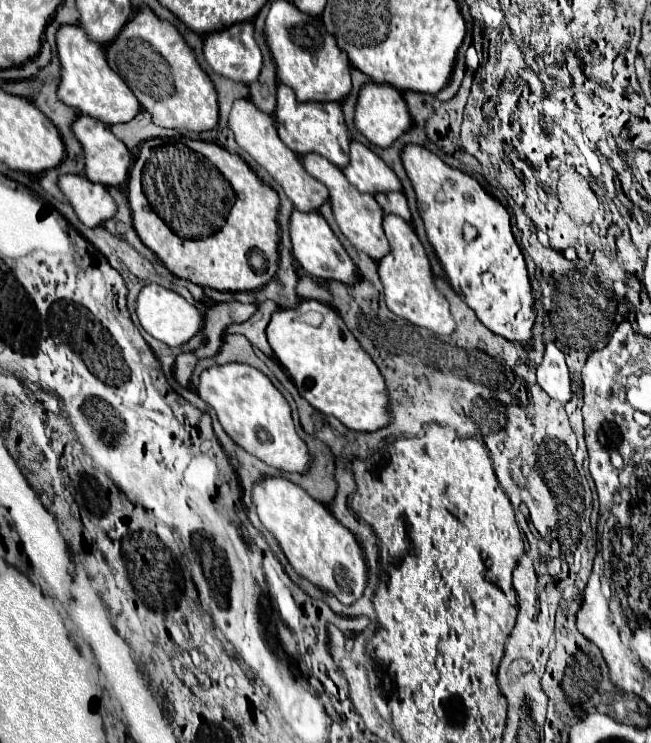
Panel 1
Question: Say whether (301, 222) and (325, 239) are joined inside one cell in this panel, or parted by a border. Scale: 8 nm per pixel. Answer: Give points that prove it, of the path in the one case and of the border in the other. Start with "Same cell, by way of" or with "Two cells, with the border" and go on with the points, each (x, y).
Same cell, by way of (309, 238)

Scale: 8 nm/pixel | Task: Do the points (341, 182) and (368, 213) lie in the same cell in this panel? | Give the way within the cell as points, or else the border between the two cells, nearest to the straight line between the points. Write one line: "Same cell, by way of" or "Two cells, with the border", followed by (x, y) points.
Same cell, by way of (367, 213)

